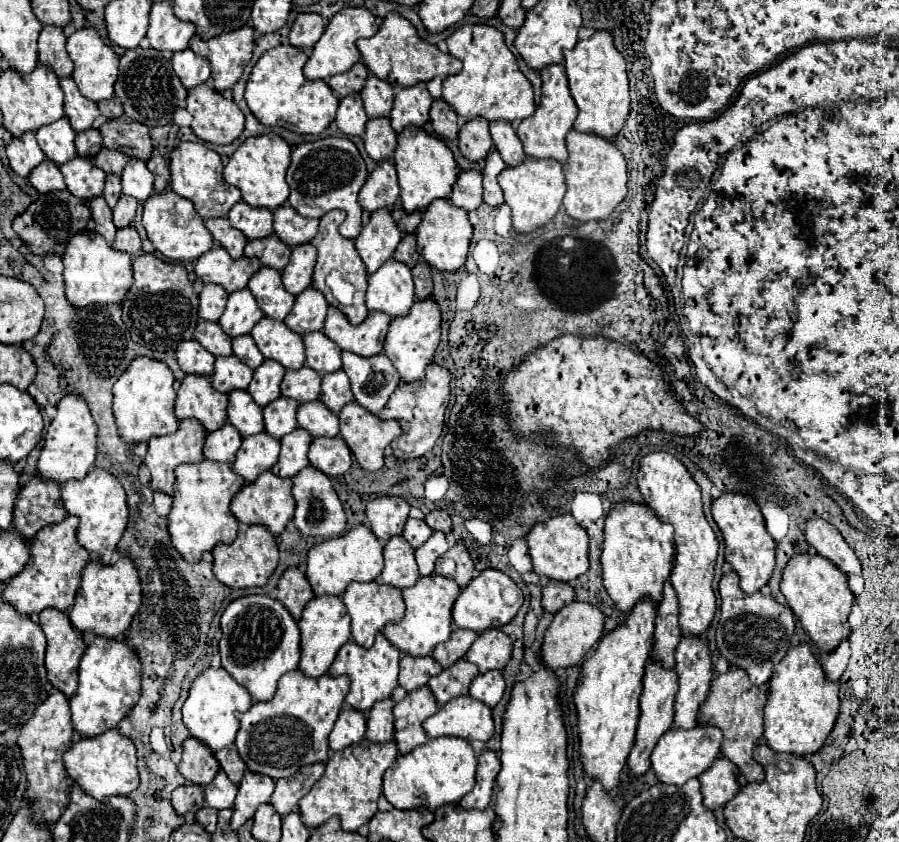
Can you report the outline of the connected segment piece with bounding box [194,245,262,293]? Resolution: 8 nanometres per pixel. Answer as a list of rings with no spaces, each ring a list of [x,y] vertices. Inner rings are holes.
[[[214,245],[212,251],[204,253],[204,257],[196,261],[194,273],[202,279],[202,283],[216,283],[222,285],[228,293],[234,293],[244,289],[248,279],[260,267],[262,265],[256,257],[240,257],[234,261],[220,245]]]

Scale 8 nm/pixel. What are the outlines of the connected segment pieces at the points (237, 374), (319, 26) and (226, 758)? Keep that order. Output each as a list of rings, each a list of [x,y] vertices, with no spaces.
[[[234,355],[230,357],[218,357],[216,359],[216,369],[212,375],[212,385],[214,389],[218,389],[220,393],[230,393],[236,389],[248,389],[250,381],[252,381],[252,369],[248,365],[244,365],[240,359],[236,359]]]
[[[300,13],[288,33],[288,43],[306,51],[316,45],[320,35],[324,33],[326,21],[316,13]]]
[[[226,747],[222,751],[216,753],[216,761],[220,763],[220,769],[228,775],[228,779],[234,783],[234,785],[240,785],[242,781],[242,775],[246,771],[246,765],[244,761],[240,759],[240,755],[236,753],[234,747]]]

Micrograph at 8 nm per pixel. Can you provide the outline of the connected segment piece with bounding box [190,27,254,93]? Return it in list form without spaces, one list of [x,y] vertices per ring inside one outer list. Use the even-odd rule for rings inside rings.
[[[242,27],[224,35],[218,35],[210,41],[202,41],[200,37],[190,39],[190,49],[206,57],[212,69],[214,89],[218,93],[228,91],[242,75],[244,67],[252,57],[254,47],[254,29]]]

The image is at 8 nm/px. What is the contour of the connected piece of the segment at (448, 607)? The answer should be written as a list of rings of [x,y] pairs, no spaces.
[[[430,575],[416,581],[416,585],[402,589],[402,599],[406,603],[406,615],[400,623],[392,623],[384,627],[384,637],[402,653],[408,653],[412,657],[426,657],[432,653],[432,649],[440,641],[448,641],[452,633],[452,605],[460,593],[460,587],[456,581],[450,581],[442,575]]]

